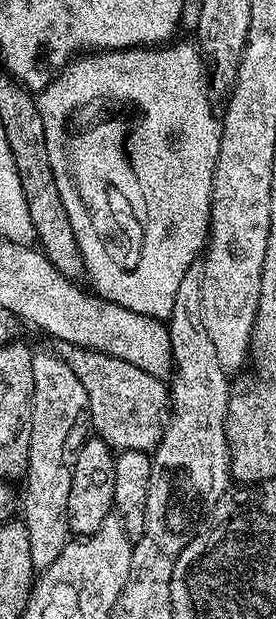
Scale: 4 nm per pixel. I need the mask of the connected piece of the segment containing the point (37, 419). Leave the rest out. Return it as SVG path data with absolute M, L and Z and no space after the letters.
M54 351L35 352L33 358L33 406L31 407L31 441L29 442L29 462L25 485L27 493L21 496L21 519L29 530L29 550L36 570L47 568L57 562L61 550L72 539L73 533L69 526L69 490L73 482L73 466L81 446L89 439L91 428L91 411L89 398L85 394L85 386L77 382L77 374L65 366L65 362Z

